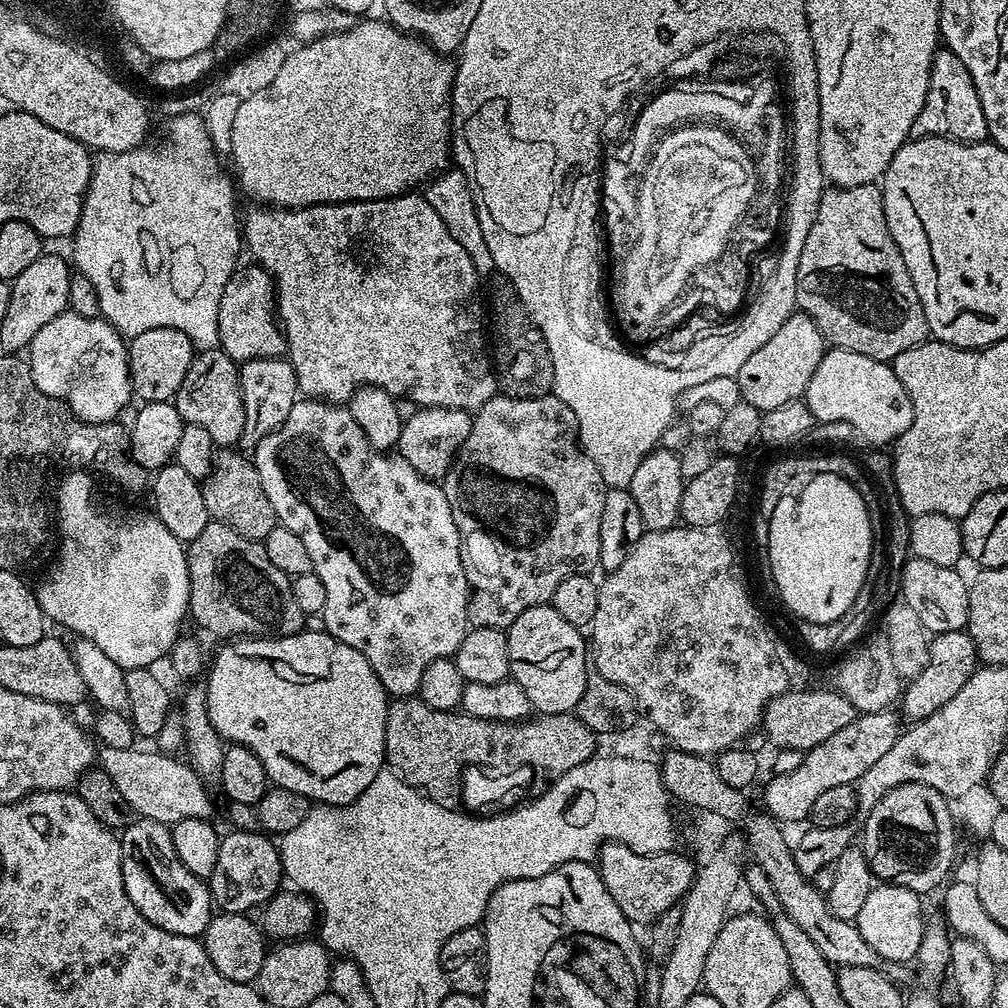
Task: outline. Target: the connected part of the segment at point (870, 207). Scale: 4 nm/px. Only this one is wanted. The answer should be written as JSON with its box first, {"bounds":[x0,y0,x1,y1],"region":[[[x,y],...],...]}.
{"bounds":[796,183,929,362],"region":[[[879,183],[853,188],[825,187],[814,226],[810,226],[806,242],[802,242],[802,258],[798,258],[796,307],[818,326],[831,347],[866,354],[866,358],[891,362],[902,350],[910,350],[929,339],[918,290],[914,290],[910,270],[906,270],[894,238],[890,238],[890,226],[886,226],[884,194]]]}

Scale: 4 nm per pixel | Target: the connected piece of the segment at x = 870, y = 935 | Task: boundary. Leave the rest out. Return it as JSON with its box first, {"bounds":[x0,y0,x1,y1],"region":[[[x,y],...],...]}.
{"bounds":[854,882,926,964],"region":[[[880,882],[870,890],[862,910],[858,910],[858,918],[854,923],[862,938],[866,938],[870,950],[880,955],[881,961],[893,960],[896,964],[904,964],[907,960],[912,962],[917,959],[926,925],[920,900],[917,892],[897,884]]]}

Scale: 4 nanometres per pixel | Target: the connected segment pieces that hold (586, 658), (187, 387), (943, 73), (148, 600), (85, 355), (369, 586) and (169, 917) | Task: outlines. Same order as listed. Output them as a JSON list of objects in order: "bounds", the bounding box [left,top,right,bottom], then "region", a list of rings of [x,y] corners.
[{"bounds":[506,603,590,716],"region":[[[551,603],[522,610],[522,614],[514,618],[506,631],[511,679],[516,680],[522,690],[526,690],[526,698],[530,698],[533,709],[545,716],[575,713],[582,690],[586,690],[586,678],[590,671],[590,648],[585,633],[570,626],[570,622],[566,622],[566,618],[562,618],[562,614],[558,614]]]},{"bounds":[174,347,246,448],"region":[[[220,347],[206,348],[193,355],[192,365],[186,370],[186,378],[182,378],[182,386],[178,386],[174,403],[184,423],[202,426],[202,430],[210,433],[213,445],[232,448],[240,444],[246,426],[240,370],[237,361],[230,359]]]},{"bounds":[910,50,988,144],"region":[[[947,50],[937,51],[930,66],[930,86],[926,90],[926,102],[910,126],[910,137],[948,136],[966,144],[978,144],[988,140],[986,114],[982,114],[982,102],[978,102],[978,90],[974,90],[974,78],[966,70],[962,58]]]},{"bounds":[35,471,190,668],"region":[[[76,471],[80,472],[70,473],[56,492],[54,516],[60,519],[60,553],[48,577],[35,589],[36,597],[51,623],[53,620],[76,632],[72,634],[79,639],[94,642],[120,668],[152,668],[171,653],[182,635],[184,616],[186,620],[189,615],[190,578],[185,545],[151,511],[136,512],[121,520],[118,513],[107,512],[96,501],[93,477],[87,471]]]},{"bounds":[26,310,133,424],"region":[[[66,310],[62,314],[58,314],[58,318],[50,318],[50,322],[46,322],[46,326],[42,326],[42,330],[38,330],[38,334],[34,334],[31,344],[29,344],[26,349],[26,359],[28,365],[32,368],[32,377],[38,386],[38,390],[42,390],[42,394],[46,394],[50,398],[58,398],[62,403],[68,406],[68,409],[70,409],[79,420],[83,420],[85,424],[106,424],[115,421],[117,417],[119,417],[116,415],[127,406],[128,399],[133,399],[132,379],[128,373],[128,345],[125,337],[120,335],[120,331],[117,330],[113,324],[108,323],[107,320],[100,316],[82,318],[82,314],[74,314],[70,310]]]},{"bounds":[254,398,470,697],"region":[[[311,398],[297,399],[295,406],[290,410],[290,414],[286,414],[286,422],[282,422],[282,426],[278,426],[278,430],[266,434],[266,438],[262,438],[262,442],[256,444],[254,449],[254,463],[258,470],[258,478],[262,478],[262,490],[266,490],[266,498],[270,498],[270,506],[274,506],[274,514],[276,515],[279,527],[285,528],[286,530],[294,530],[294,534],[298,534],[298,538],[302,538],[302,543],[306,545],[306,550],[310,554],[312,571],[318,574],[318,578],[322,578],[322,586],[326,586],[326,606],[322,613],[322,621],[324,620],[324,624],[322,624],[323,631],[346,646],[354,646],[354,650],[358,650],[358,654],[362,654],[362,658],[366,658],[366,662],[370,662],[374,674],[378,674],[378,678],[382,682],[384,689],[388,691],[389,697],[415,697],[420,690],[422,670],[426,670],[426,666],[430,666],[430,662],[434,662],[435,660],[446,660],[455,657],[458,646],[462,646],[462,638],[468,633],[470,627],[468,622],[468,598],[470,589],[468,586],[468,579],[466,578],[466,570],[462,566],[458,526],[454,526],[454,514],[450,510],[450,502],[446,502],[446,494],[444,493],[443,487],[441,487],[437,481],[427,480],[425,476],[418,474],[418,470],[414,470],[414,466],[410,466],[410,462],[406,462],[406,458],[402,458],[398,454],[380,452],[372,446],[366,438],[366,434],[362,434],[362,426],[358,426],[358,422],[354,422],[354,418],[350,414],[350,410],[347,406]]]},{"bounds":[119,818,214,937],"region":[[[136,818],[119,833],[122,882],[130,902],[154,926],[179,936],[203,937],[214,915],[212,889],[201,877],[190,874],[174,850],[172,830],[162,822]]]}]

